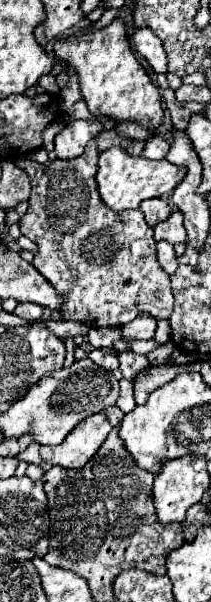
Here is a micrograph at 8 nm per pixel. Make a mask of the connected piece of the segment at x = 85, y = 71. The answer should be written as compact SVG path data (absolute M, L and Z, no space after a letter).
M114 19L108 27L92 31L82 39L58 41L54 53L76 69L82 99L92 115L108 117L116 123L136 121L144 129L158 129L164 119L160 87L152 83L144 67L136 61L126 37L126 27L120 19Z

